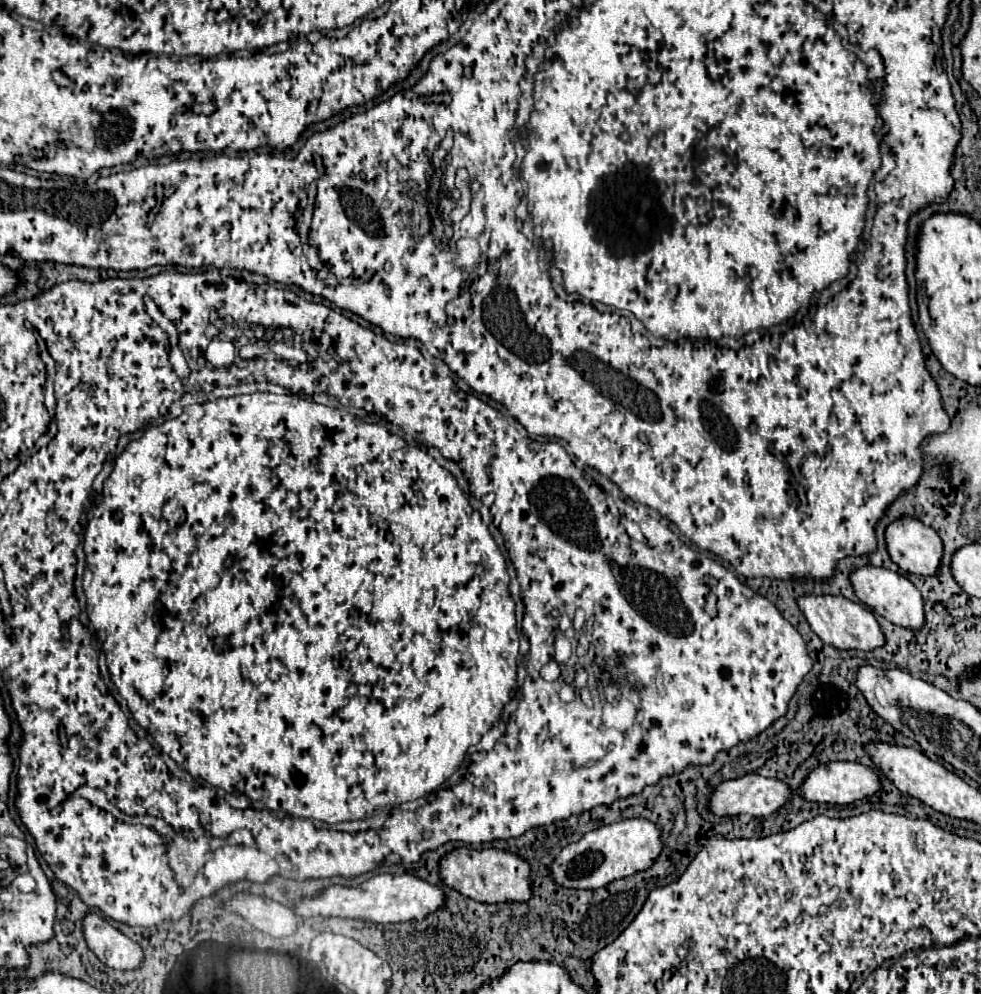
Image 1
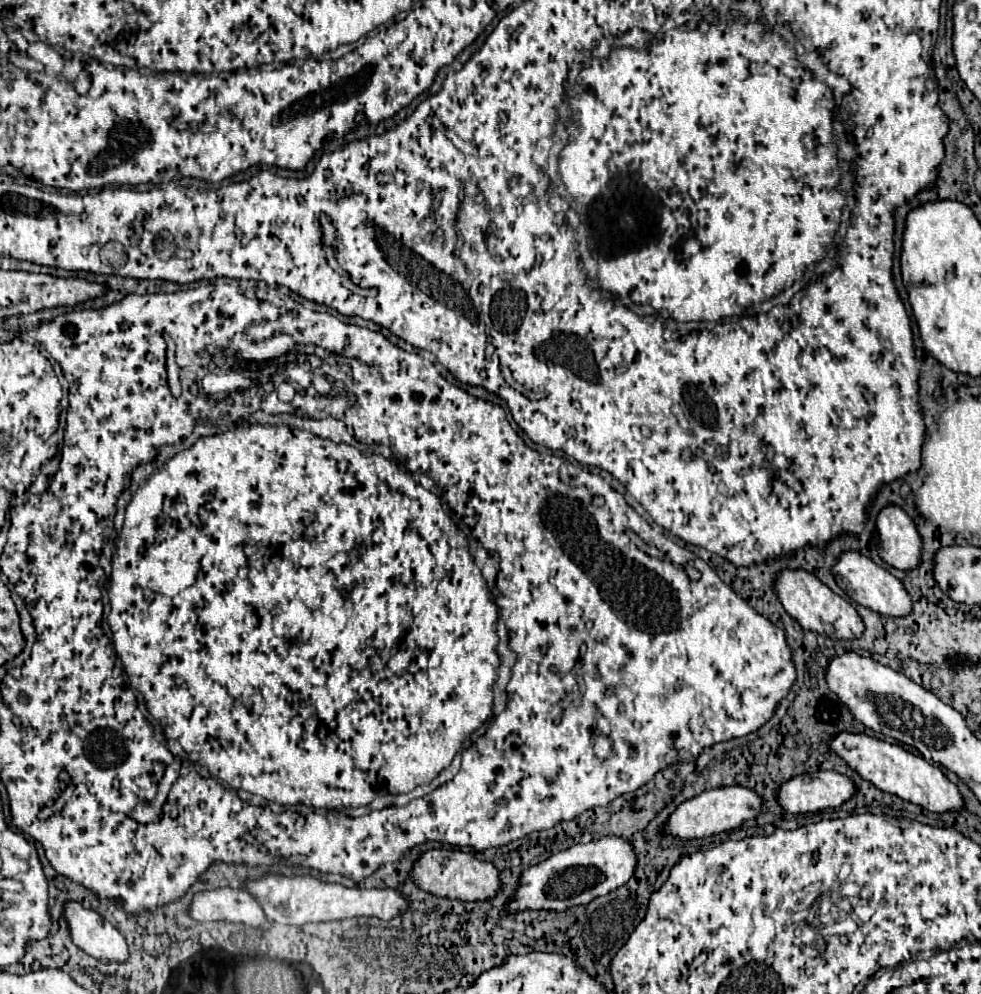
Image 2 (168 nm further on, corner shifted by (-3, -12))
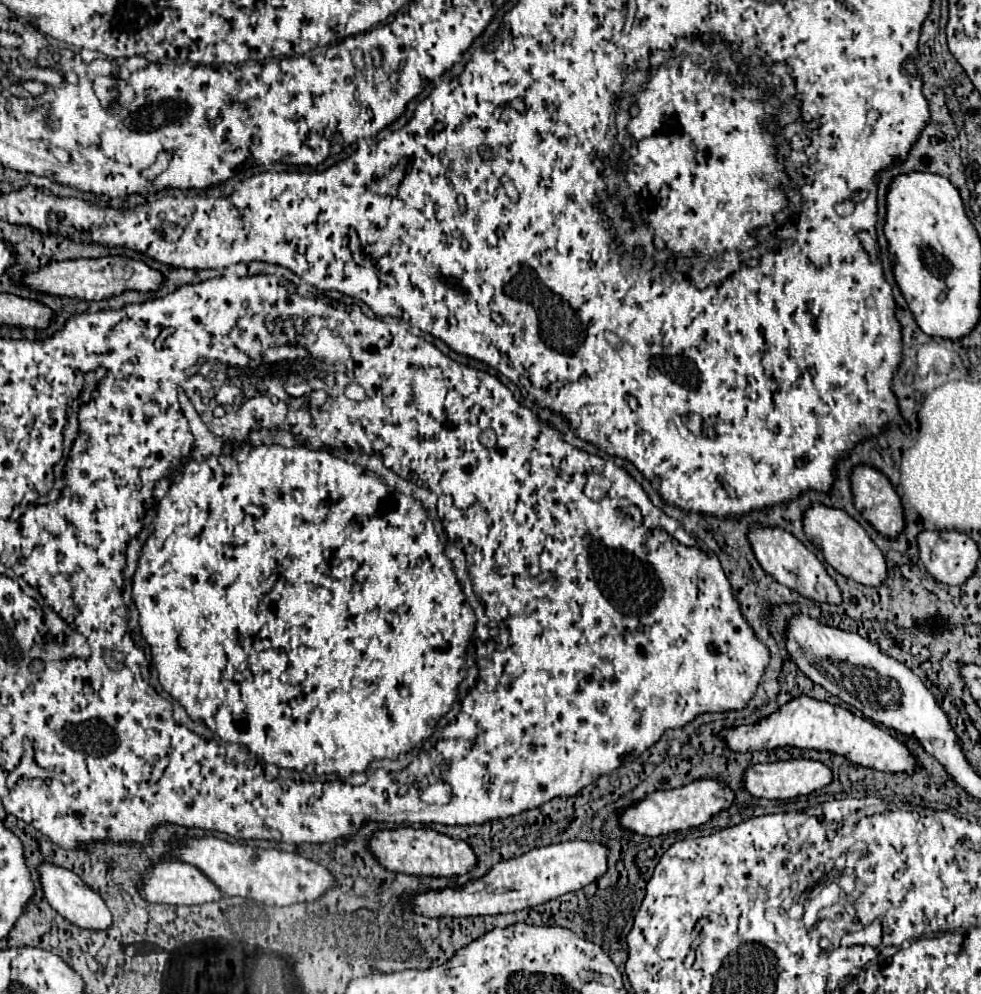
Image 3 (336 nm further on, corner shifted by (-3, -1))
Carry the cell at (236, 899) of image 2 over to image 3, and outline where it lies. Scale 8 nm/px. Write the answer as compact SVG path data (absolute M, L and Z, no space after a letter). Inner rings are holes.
M162 862L156 864L144 882L144 888L140 890L142 896L148 902L156 902L156 904L172 904L172 906L200 906L206 902L216 902L224 898L224 892L198 868L194 868L192 864L186 862Z

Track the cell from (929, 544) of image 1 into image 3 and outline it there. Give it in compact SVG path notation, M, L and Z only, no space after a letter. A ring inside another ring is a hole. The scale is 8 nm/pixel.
M868 466L854 468L852 494L854 506L876 528L878 534L894 540L904 532L902 500L882 472Z

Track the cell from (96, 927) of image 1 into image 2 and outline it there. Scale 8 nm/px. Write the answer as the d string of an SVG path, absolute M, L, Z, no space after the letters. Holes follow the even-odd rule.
M66 901L64 919L72 941L88 955L108 963L122 963L128 959L124 935L94 909L86 909L76 901Z

